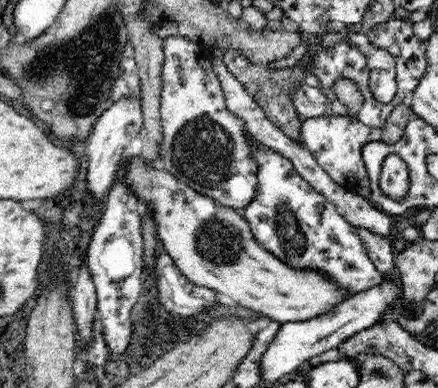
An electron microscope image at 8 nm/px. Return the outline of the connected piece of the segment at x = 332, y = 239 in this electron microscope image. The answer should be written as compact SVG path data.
M249 140L247 147L257 165L257 185L255 197L245 207L244 218L250 224L251 233L254 234L256 241L280 258L280 261L287 262L296 269L323 270L328 278L335 279L351 296L380 286L385 279L366 253L364 244L356 232L357 227L346 221L327 197L318 193L302 179L293 163L283 154L257 140Z

